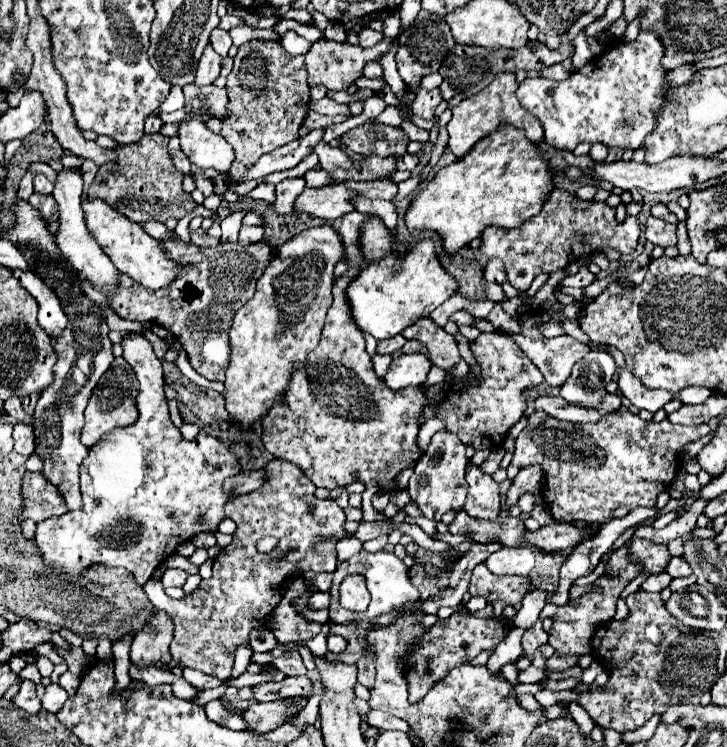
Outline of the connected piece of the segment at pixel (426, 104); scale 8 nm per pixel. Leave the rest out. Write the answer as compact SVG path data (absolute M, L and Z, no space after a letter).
M421 88L421 92L417 92L415 94L415 102L413 102L413 114L417 114L417 116L421 116L421 118L427 118L427 120L433 120L433 116L435 116L435 108L441 104L441 94L439 94L439 90L435 88L435 90L423 90Z

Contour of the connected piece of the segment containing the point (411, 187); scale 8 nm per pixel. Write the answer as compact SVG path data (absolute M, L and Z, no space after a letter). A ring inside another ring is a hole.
M417 176L415 178L410 177L406 181L400 182L398 184L397 196L395 196L392 202L395 203L407 197L410 193L412 193L417 188L420 182L421 182L421 176Z

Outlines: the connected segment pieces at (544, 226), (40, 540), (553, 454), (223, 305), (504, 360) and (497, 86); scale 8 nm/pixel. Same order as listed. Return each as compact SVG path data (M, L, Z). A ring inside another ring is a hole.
M553 188L541 212L525 220L521 226L487 226L479 250L487 258L501 258L509 284L525 292L537 274L565 268L571 262L577 262L583 254L593 254L605 246L615 248L621 254L631 254L637 246L639 232L639 220L635 216L627 216L623 224L617 224L615 208L609 208L605 202L585 202L567 190Z
M125 334L121 340L123 358L131 364L139 378L137 408L139 418L135 424L117 428L99 440L89 456L81 464L81 494L85 510L67 512L63 516L53 516L37 524L35 542L41 552L41 560L47 568L65 572L71 576L81 576L93 564L123 566L135 574L139 584L145 584L153 570L175 552L181 542L191 540L199 532L215 532L219 520L223 520L223 506L229 496L221 490L225 478L241 472L237 458L211 434L199 432L195 440L185 440L177 426L173 426L167 410L167 400L163 394L163 368L161 360L155 356L151 342L141 334Z
M535 410L529 416L529 424L515 438L515 452L511 464L517 468L525 468L529 464L541 464L545 470L545 488L543 500L555 522L599 522L605 524L613 518L613 512L621 506L637 508L637 506L653 506L657 502L659 492L667 490L679 468L679 452L691 440L709 434L709 426L681 426L663 422L645 422L639 414L629 410L617 412L617 416L609 416L605 424L573 424L551 418L549 414Z
M179 238L163 240L165 250L181 264L181 276L169 284L169 288L149 290L129 276L121 276L121 290L109 302L109 306L125 320L157 322L169 328L183 344L191 366L209 380L225 380L225 370L229 366L229 328L233 316L255 292L255 282L263 274L271 260L271 248L261 240L257 244L241 246L219 244L213 248L199 248L195 244L185 244Z
M505 332L481 334L471 346L481 364L483 378L479 386L475 384L471 374L465 382L451 384L447 388L445 400L439 406L437 416L445 420L447 430L457 434L463 444L473 444L475 450L497 448L501 446L507 430L523 416L527 408L523 390L541 384L543 376L537 366L533 366L533 362L521 352L517 342L513 342L513 338Z
M503 72L503 74L497 74L495 80L487 88L483 88L481 92L461 100L461 104L457 104L453 108L453 118L449 120L447 130L449 130L449 150L457 158L463 158L481 138L485 138L491 132L495 132L501 124L511 124L515 128L521 128L525 132L527 140L533 142L533 144L543 142L541 122L533 114L525 112L525 108L521 108L517 96L515 96L515 90L517 90L515 74Z

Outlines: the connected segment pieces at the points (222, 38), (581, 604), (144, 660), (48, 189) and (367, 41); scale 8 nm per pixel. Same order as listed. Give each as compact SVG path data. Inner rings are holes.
M215 28L215 30L211 32L211 44L213 44L213 48L225 58L233 42L231 42L231 36L229 36L227 30L223 30L223 28Z
M627 540L625 545L615 551L606 567L604 574L595 582L599 586L597 592L585 594L577 600L569 600L565 606L559 608L559 612L553 616L555 624L549 630L549 644L559 652L559 654L589 654L589 638L595 632L595 626L601 622L607 622L613 618L615 614L615 604L619 594L623 592L623 588L627 586L630 580L636 578L642 571L642 566L638 563L632 563L629 560L629 545L631 540ZM629 561L629 562L626 562ZM613 577L613 579L612 579Z
M155 612L155 616L147 622L145 630L141 630L131 644L131 662L139 668L155 666L165 652L169 652L169 644L173 638L173 622L165 612Z
M37 174L35 180L33 180L33 186L35 186L35 192L41 192L41 194L51 194L53 192L53 182L47 180L45 174Z
M363 28L363 30L359 32L359 44L361 44L363 48L375 46L375 44L379 44L383 38L385 38L383 32L375 32L375 30L371 30L371 28Z

